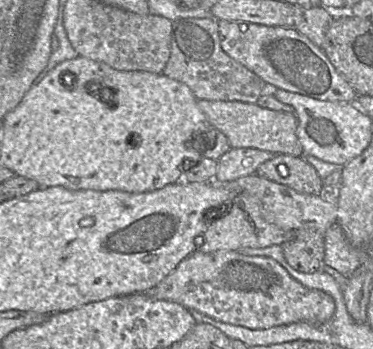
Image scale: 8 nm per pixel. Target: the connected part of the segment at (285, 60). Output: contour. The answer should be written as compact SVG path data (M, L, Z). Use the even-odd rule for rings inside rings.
M246 21L217 23L223 51L267 84L267 91L283 89L321 101L354 103L357 93L336 70L324 51L295 28Z

